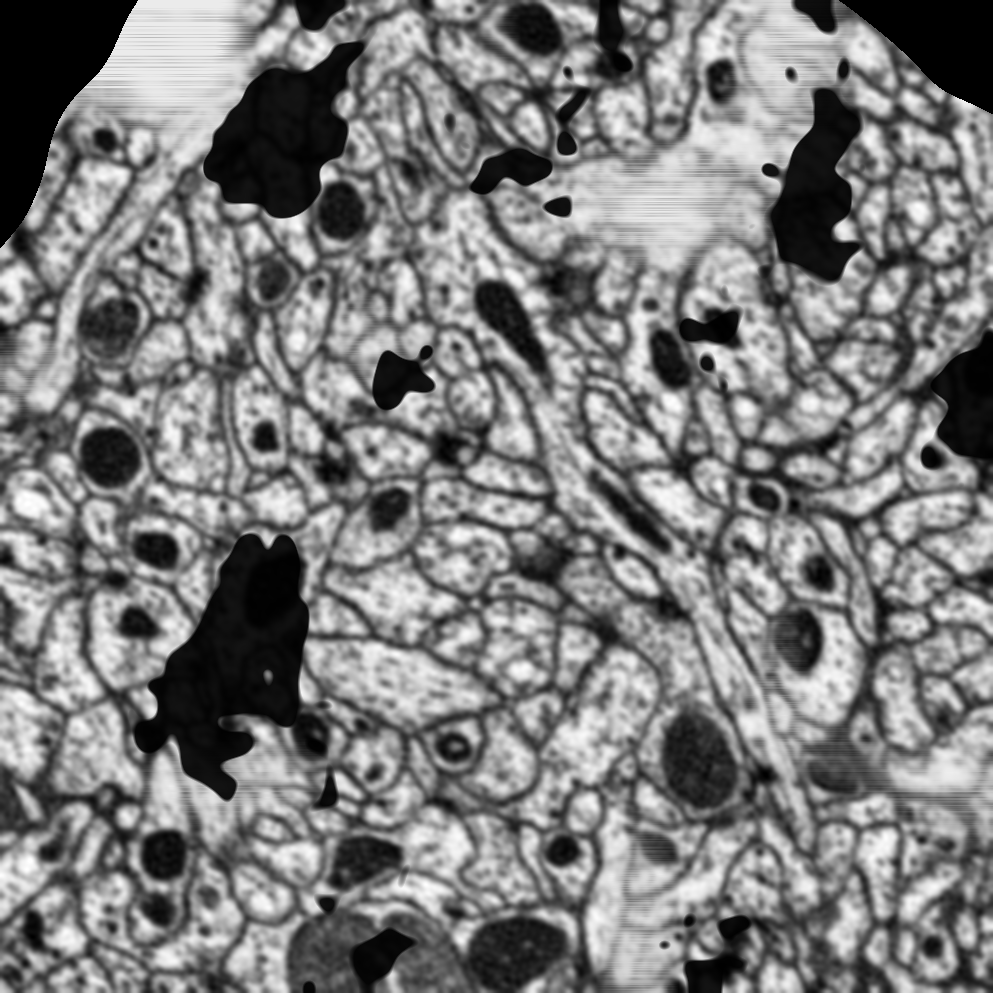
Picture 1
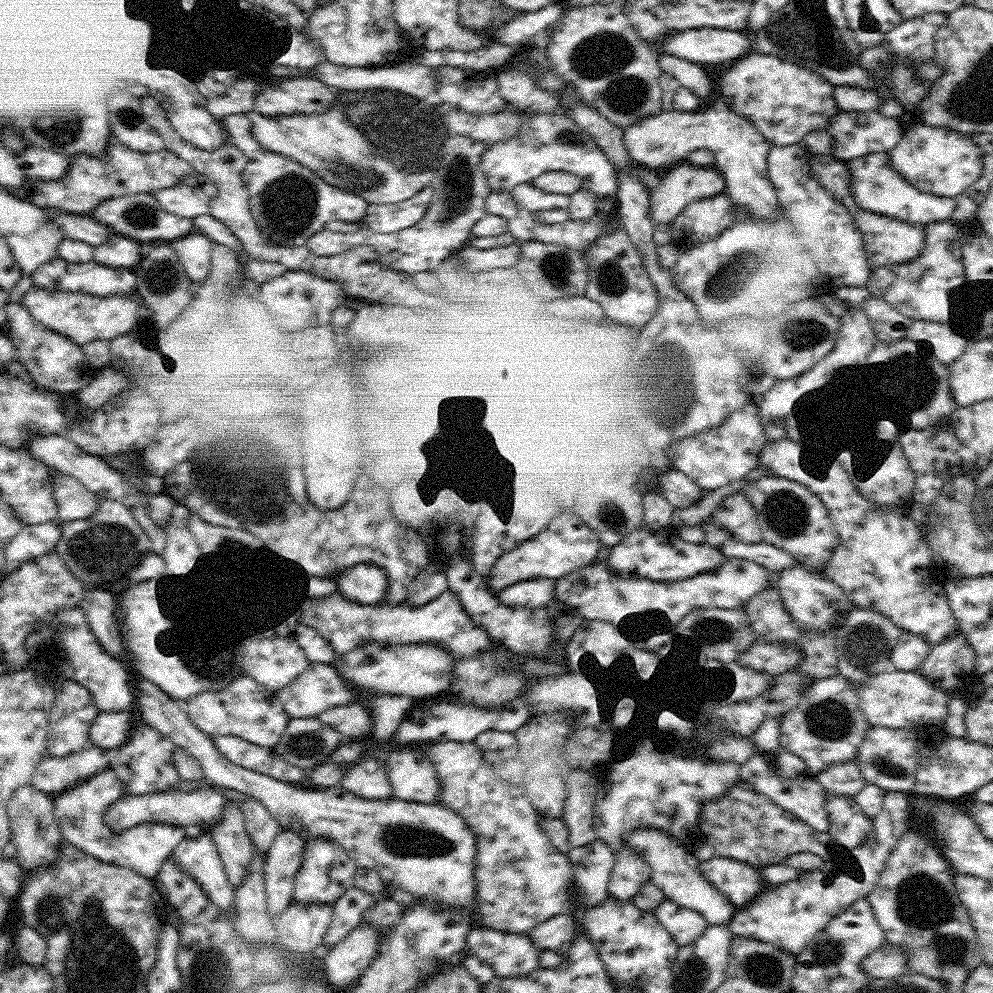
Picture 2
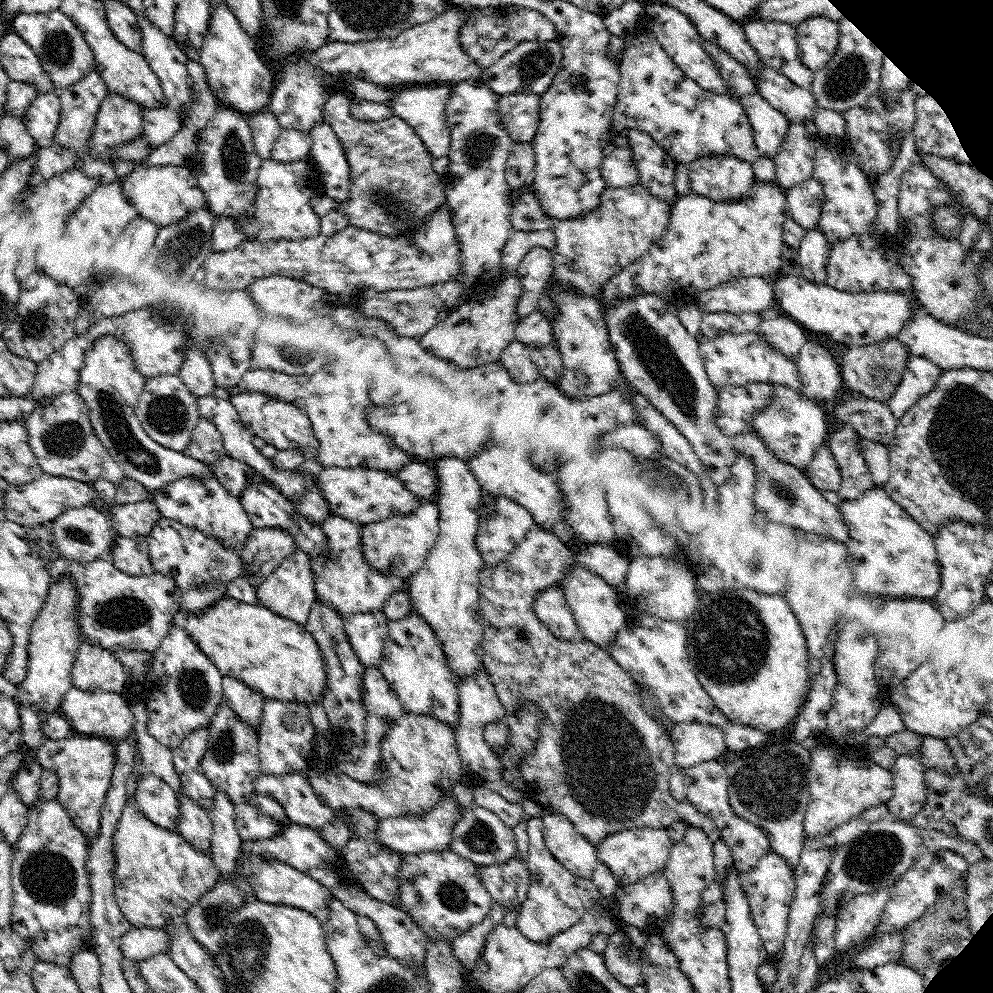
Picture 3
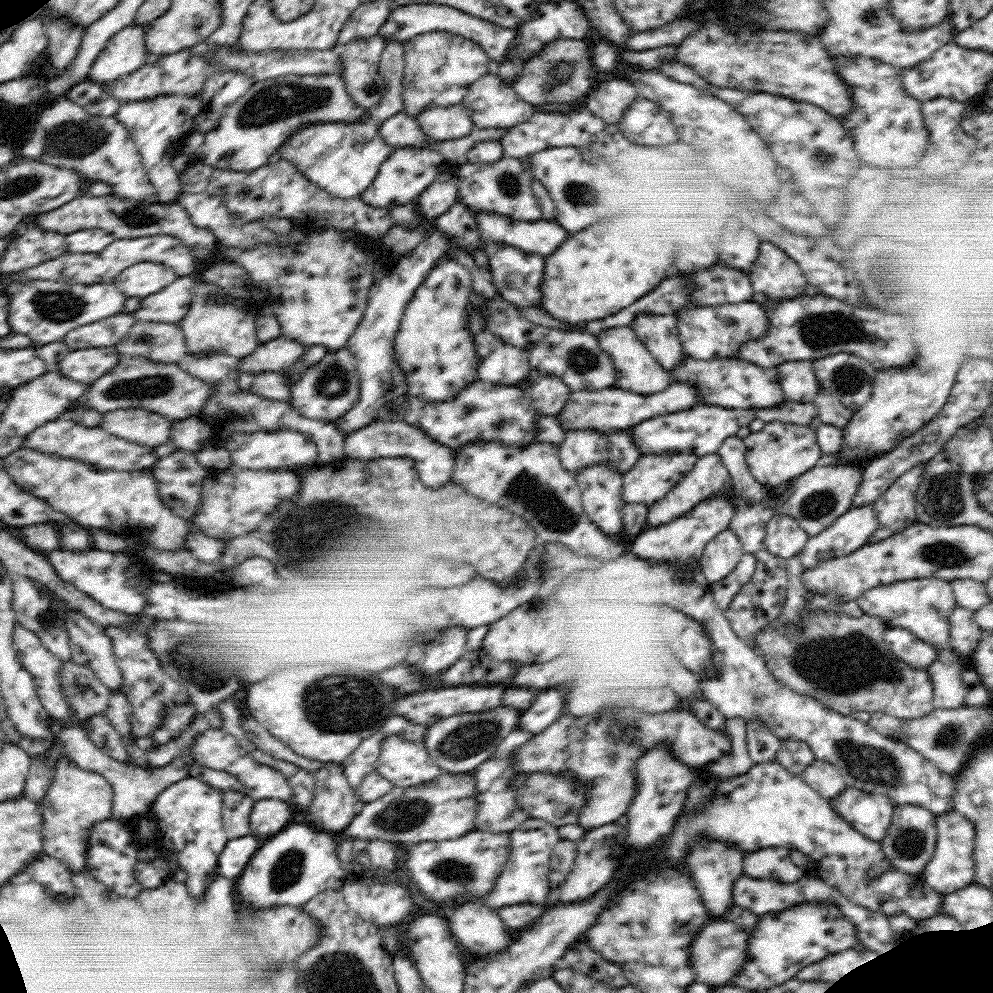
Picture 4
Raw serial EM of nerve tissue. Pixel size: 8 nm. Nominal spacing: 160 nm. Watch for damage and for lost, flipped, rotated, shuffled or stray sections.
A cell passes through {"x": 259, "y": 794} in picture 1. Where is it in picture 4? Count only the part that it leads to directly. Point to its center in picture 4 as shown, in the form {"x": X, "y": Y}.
{"x": 436, "y": 123}

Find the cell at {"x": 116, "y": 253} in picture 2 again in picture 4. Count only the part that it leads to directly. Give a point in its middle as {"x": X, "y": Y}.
{"x": 86, "y": 366}

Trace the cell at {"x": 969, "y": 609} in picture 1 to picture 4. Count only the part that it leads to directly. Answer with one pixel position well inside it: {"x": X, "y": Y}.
{"x": 235, "y": 856}

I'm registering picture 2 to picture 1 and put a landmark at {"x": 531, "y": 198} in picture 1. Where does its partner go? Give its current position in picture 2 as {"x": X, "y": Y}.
{"x": 669, "y": 825}

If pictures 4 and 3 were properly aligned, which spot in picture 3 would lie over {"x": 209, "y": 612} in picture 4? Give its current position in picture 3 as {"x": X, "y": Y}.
{"x": 728, "y": 800}

